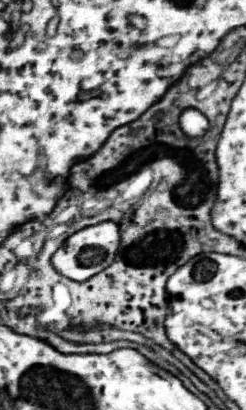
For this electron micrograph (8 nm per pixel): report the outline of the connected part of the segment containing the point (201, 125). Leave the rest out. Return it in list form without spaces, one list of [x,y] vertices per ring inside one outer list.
[[[188,108],[180,116],[180,128],[184,130],[186,136],[198,138],[208,130],[208,120],[206,120],[206,116],[202,116],[202,112],[198,112],[194,108]]]

